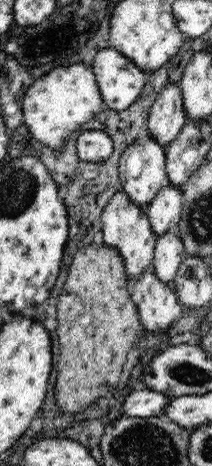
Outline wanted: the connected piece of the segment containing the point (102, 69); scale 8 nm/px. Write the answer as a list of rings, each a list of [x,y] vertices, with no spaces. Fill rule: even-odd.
[[[113,47],[95,55],[91,70],[95,74],[105,110],[127,110],[131,103],[137,101],[145,85],[145,72]]]

